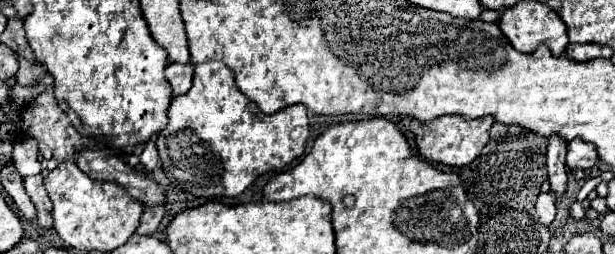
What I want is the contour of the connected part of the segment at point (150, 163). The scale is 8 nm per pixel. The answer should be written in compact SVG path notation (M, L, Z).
M151 138L151 142L145 142L143 144L143 152L141 152L141 156L139 156L139 160L141 160L141 164L147 168L147 170L153 170L155 166L157 166L157 148L155 148L155 140Z

